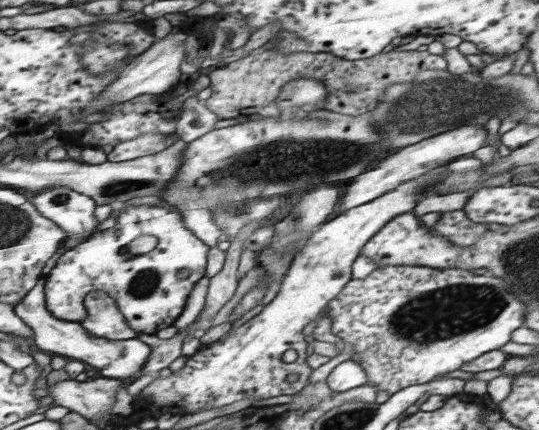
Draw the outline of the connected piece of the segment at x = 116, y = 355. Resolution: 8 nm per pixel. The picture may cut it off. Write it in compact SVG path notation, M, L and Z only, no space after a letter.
M43 275L39 283L23 299L23 302L16 307L17 314L33 328L33 332L35 332L34 343L38 346L38 349L47 351L50 354L58 354L68 359L88 362L89 365L101 372L101 377L121 380L141 377L141 371L143 371L154 351L149 343L143 343L137 337L121 341L100 338L87 331L81 325L81 322L68 323L63 319L57 319L47 307L46 281L47 276Z

